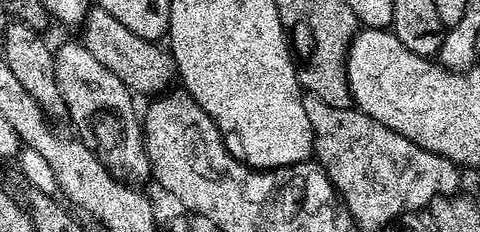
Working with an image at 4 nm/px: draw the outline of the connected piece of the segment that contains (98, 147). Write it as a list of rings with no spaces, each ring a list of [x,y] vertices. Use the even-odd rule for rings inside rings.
[[[78,40],[67,41],[60,49],[54,50],[57,87],[61,87],[61,99],[65,99],[65,107],[67,108],[67,117],[74,132],[80,141],[85,143],[85,147],[89,147],[89,151],[93,151],[93,155],[97,155],[97,159],[106,167],[112,175],[119,181],[125,181],[129,185],[136,187],[142,186],[142,181],[150,182],[151,164],[149,163],[149,155],[147,148],[143,146],[143,127],[140,118],[135,117],[135,105],[133,94],[130,89],[125,87],[125,83],[121,83],[121,79],[117,79],[117,75],[113,75],[113,71],[109,71],[109,67],[105,67],[105,63],[100,63],[93,51],[89,51]]]

